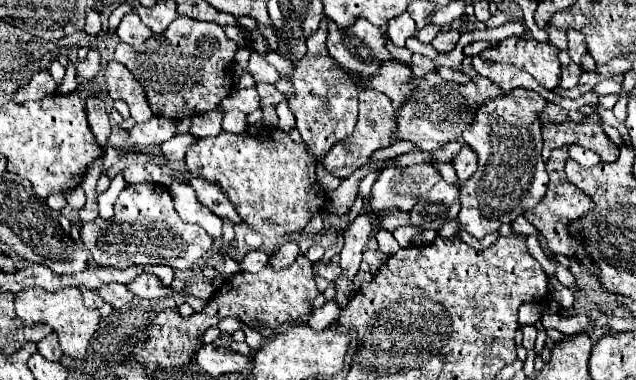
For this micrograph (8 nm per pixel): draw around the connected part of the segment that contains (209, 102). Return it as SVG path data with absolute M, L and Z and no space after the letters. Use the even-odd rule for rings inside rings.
M178 16L160 36L152 34L150 40L140 44L140 48L118 42L114 58L122 62L142 84L156 116L182 120L186 116L218 108L232 91L234 70L231 65L236 50L238 44L228 40L224 28L218 24Z

